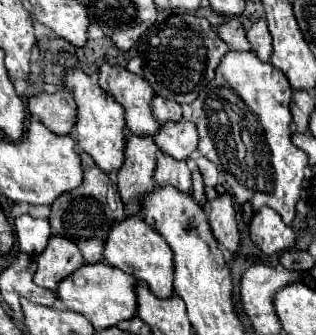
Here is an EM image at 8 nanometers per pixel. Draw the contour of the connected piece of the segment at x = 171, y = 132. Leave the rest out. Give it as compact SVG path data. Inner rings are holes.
M190 120L166 122L154 136L154 142L164 154L170 154L176 160L186 160L196 152L198 132Z

